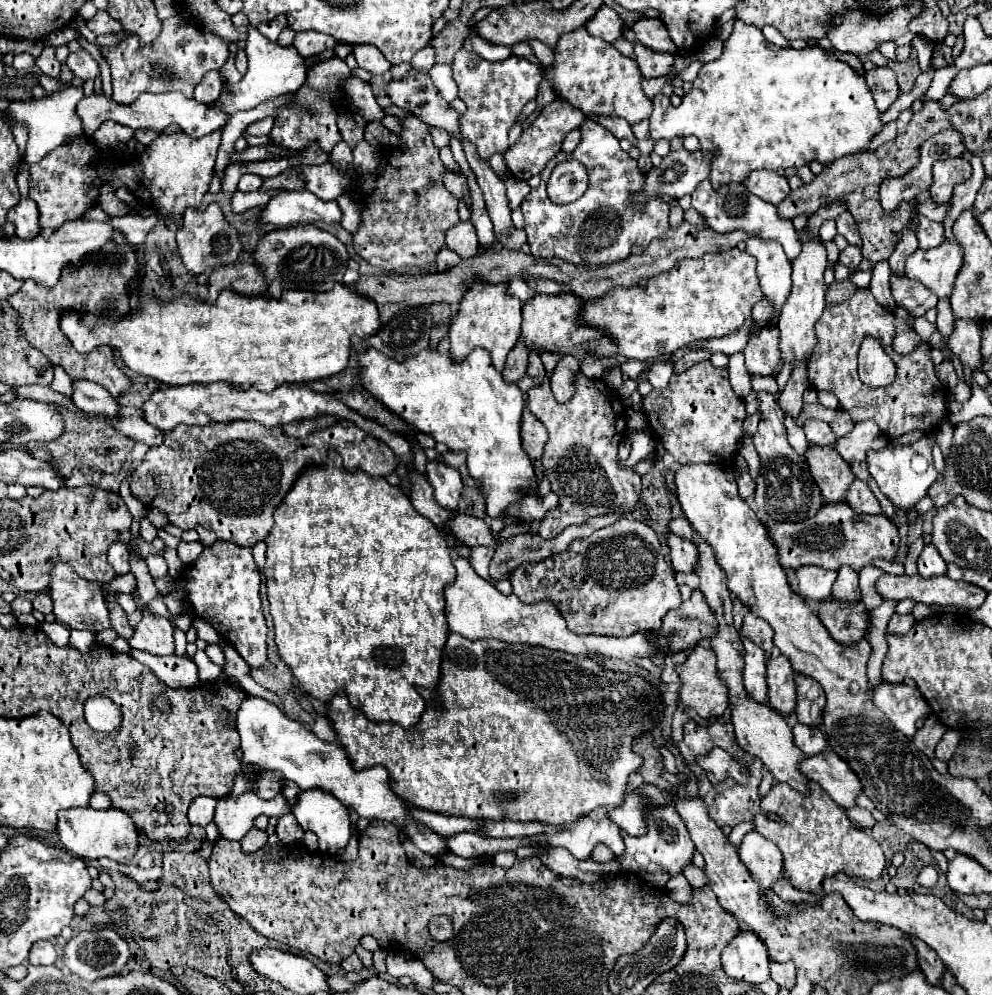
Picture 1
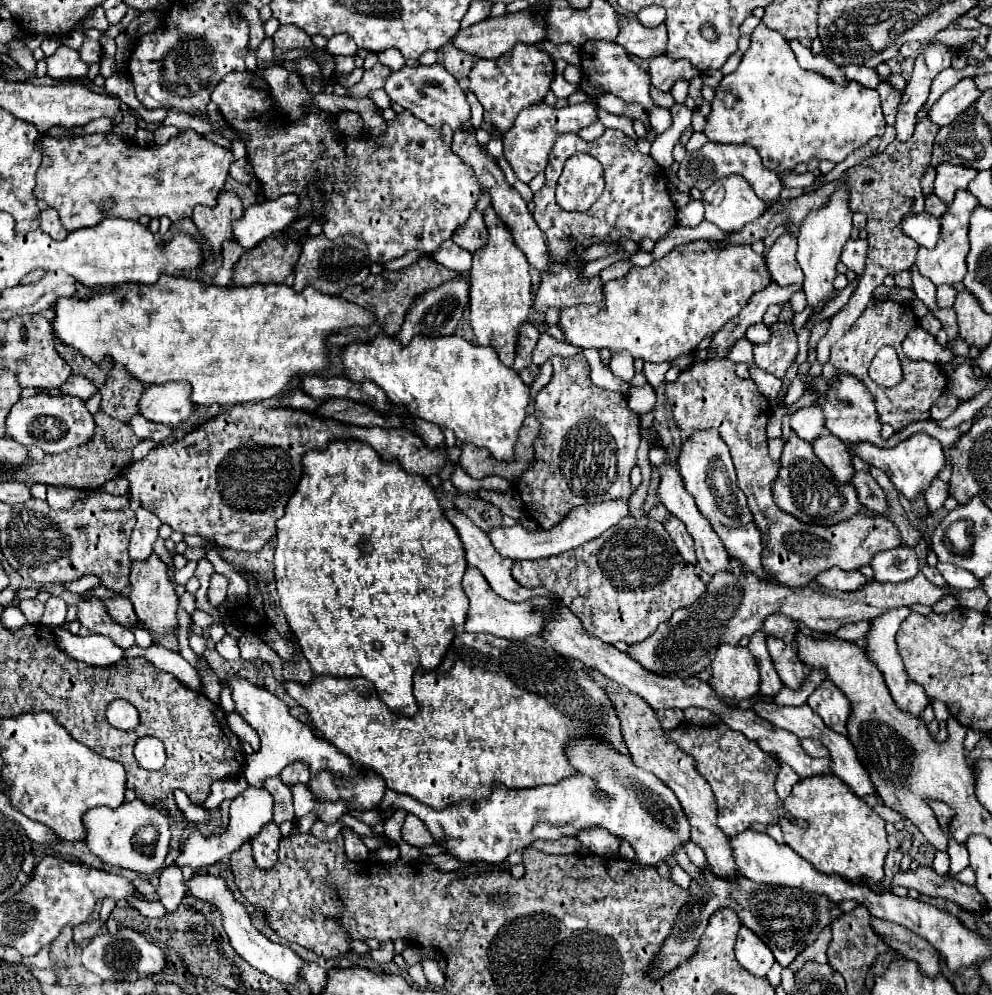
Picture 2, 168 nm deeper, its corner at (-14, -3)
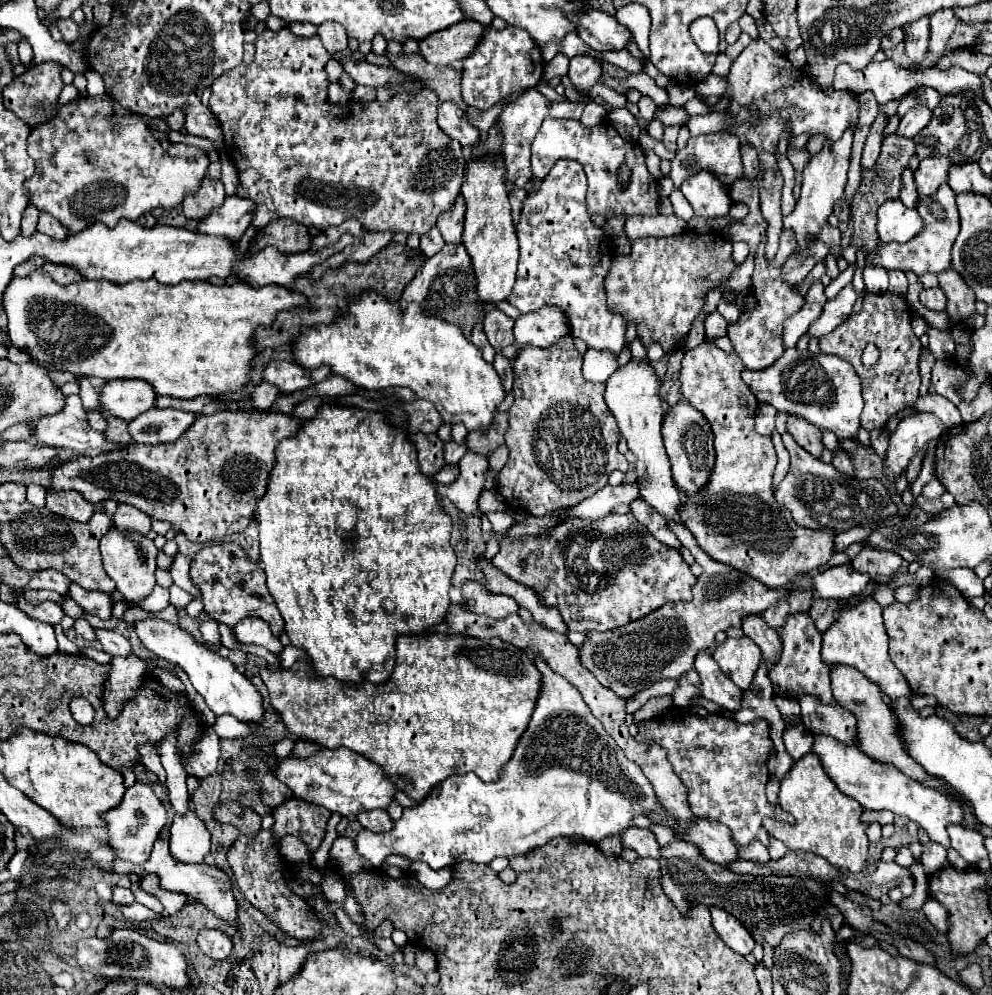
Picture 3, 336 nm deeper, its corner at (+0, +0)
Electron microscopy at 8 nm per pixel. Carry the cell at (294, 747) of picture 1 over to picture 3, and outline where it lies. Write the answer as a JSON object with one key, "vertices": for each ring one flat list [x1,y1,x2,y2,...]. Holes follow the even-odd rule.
{"vertices":[[150,613,146,619,134,621,134,631,148,651,152,651,156,657,170,661,172,665,178,665,180,669,186,671,194,689,206,699,208,707,214,713,218,713,218,715,230,713,238,721,244,721,244,723,258,723,262,719,262,715,264,715,262,695,256,691,256,687,230,663,230,659,220,657,206,643,196,641,178,623,158,619,156,613]]}

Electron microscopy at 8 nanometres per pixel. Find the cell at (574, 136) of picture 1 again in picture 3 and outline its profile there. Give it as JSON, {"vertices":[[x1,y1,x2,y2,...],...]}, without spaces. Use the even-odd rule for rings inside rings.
{"vertices":[[590,101,590,103,586,105,586,109,584,109,584,113,582,113,582,119,580,119,580,121,582,121,584,125,598,125,598,123,606,121,606,117,608,117,606,109,604,109,602,105,598,105,598,103]]}

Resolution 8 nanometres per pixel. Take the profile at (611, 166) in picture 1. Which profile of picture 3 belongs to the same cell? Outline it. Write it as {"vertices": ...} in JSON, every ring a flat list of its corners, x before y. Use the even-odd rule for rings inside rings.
{"vertices":[[546,117,532,143,532,173,534,173,532,183,540,183,558,159,574,159,582,163,588,177,586,201,590,213,600,213,604,217,620,215,620,213,626,213,628,217,658,213,658,199,660,199,658,183,646,169,642,147,622,139,610,121,594,127,584,127,580,121],[622,163,626,163,632,171,632,181,626,187,626,191,622,191,622,187,618,185,618,169]]}

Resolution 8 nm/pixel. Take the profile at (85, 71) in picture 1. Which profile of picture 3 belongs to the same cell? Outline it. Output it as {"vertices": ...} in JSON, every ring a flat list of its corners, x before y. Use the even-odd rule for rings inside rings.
{"vertices":[[72,17,56,19,56,27,62,31,66,43,74,43,78,39,78,25,72,21]]}

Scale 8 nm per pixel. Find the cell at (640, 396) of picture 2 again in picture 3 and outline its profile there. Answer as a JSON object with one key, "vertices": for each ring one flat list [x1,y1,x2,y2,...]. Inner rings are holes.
{"vertices":[[630,359,626,365,618,367,610,379,606,381,606,403,608,409,614,413,620,433,628,441,628,449,636,455,636,469,638,469,638,483,642,499,652,505,660,515,666,519,674,519,680,523,678,517,678,505,682,501,672,473,670,473,670,461,666,457,664,445,662,445,662,399,660,399,660,377,650,365,650,361,634,361]]}

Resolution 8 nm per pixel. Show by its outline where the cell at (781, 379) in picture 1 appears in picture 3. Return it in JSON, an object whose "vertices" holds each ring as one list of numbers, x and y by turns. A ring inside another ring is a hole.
{"vertices":[[940,287,924,289,924,291,920,293,920,303,922,303,926,309,932,309,932,311,946,311,946,295,942,293]]}

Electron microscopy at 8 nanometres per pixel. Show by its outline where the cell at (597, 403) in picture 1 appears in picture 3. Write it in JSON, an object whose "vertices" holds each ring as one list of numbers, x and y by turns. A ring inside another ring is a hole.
{"vertices":[[570,335,558,339,546,349,532,345,520,347,518,355,512,359,512,369,514,403,508,409,510,427,506,433,510,459,498,473,498,491,510,509,526,511,534,517,544,517,554,509,578,505,578,501,602,489,608,481,610,471,628,469,626,457,618,451,618,425,604,403,606,383,592,383,582,377,582,355,574,347]]}

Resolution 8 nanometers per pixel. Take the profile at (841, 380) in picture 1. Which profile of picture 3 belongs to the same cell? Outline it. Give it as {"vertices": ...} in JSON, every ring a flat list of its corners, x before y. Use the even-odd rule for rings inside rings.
{"vertices":[[888,291,886,293,866,293,866,297,864,297,864,309,856,317,846,319,828,337,820,337,820,349,824,353,832,353,832,355,838,355,838,357,846,359,850,365,854,365,856,373,860,375,860,379,862,379,862,393,864,393,864,411,860,415,860,423,862,423,864,429,868,429,868,431,882,429,892,415,896,415,900,409,904,409,906,405,910,405,910,403,916,401,918,389,920,389,918,357,920,357,920,351,922,351,922,345,916,339,916,335,912,333,912,327,910,327,910,307,908,307,908,303,906,303,904,297,888,293],[868,343,874,343,880,349,880,357,878,357,876,365,872,365,870,369,866,369,862,365,862,351,864,351,864,347]]}

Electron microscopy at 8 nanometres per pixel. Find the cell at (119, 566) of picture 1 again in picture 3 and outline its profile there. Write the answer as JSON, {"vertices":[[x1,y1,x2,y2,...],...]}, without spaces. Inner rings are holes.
{"vertices":[[120,503,112,519,120,531,136,531,142,535,150,531,150,517,146,517,146,513,142,513,140,509,134,509,132,505]]}

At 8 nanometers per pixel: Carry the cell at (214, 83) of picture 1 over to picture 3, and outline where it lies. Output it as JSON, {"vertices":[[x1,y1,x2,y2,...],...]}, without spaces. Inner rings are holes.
{"vertices":[[266,29,256,39,254,61,250,65,242,63,234,69,222,73,214,81,214,93,208,101,208,107,218,117,220,125,222,125,226,153,236,163,236,169,238,169,240,183,238,183,236,195,256,203,252,225,256,229,262,229,274,219,288,217,306,227,326,229,330,225,340,225,342,221,356,217,368,231,394,231,394,233,418,233,418,235,428,233,436,225,436,217,442,211,450,209,454,205,456,197,460,195,460,187,464,181,464,169,466,169,466,161,462,157,462,145,458,145,458,141,446,137,446,133,442,133,442,129,438,129,438,123,436,123,436,111,438,111,438,103,440,103,438,95,432,89,428,89,426,93,418,93,418,97,414,97,414,101,402,101,402,97,392,97,386,103,348,101,344,105,334,105,328,101,328,83,330,81,328,81,324,67,331,58,331,54,326,51,322,41,318,41,318,35,300,37,300,35,294,35,290,29,280,29,280,31]]}

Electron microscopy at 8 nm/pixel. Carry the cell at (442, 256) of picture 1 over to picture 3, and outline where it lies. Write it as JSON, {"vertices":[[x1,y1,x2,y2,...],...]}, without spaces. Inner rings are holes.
{"vertices":[[438,227,430,229,430,233,424,233,424,235,420,237,420,249,422,249,422,253,424,253,426,257,436,255,442,247,444,247,444,241,442,241,442,235,440,235]]}

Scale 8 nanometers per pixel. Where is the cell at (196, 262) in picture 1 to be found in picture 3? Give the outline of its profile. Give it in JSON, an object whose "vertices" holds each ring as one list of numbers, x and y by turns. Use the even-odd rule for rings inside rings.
{"vertices":[[204,177,198,193,194,193,194,195,190,195,190,197,186,197,186,199,182,201,184,215,186,215,188,219,200,221,202,217,206,217,206,215,210,213,210,209,220,207,224,199,226,199,226,193,224,193,222,181,220,181,220,179]]}

